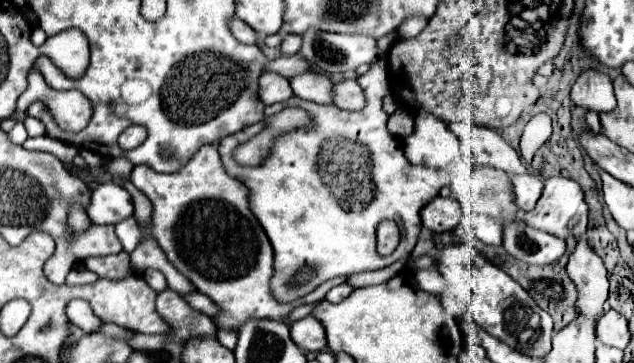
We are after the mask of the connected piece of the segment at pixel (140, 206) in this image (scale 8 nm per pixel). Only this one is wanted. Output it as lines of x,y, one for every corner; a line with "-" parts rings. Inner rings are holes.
128,177
124,179
122,185
124,185
124,189
130,193
132,201
134,201
134,215
137,221
142,227
148,227
152,214
151,202
142,192
132,185
132,181

